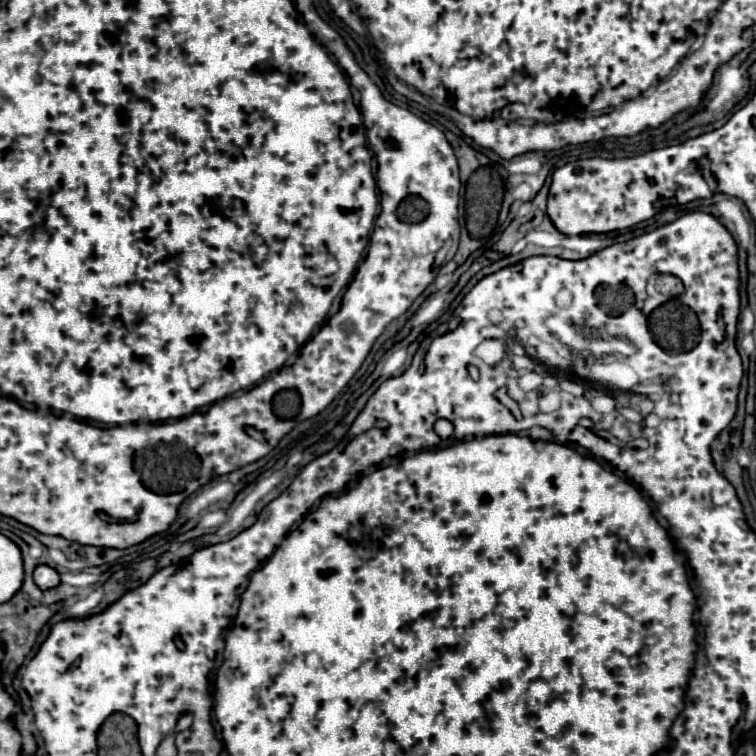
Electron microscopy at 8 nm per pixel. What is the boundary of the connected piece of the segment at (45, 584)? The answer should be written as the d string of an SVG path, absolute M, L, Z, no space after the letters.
M37 566L35 572L33 572L33 580L35 584L41 588L41 590L49 590L49 588L55 588L61 580L59 580L59 574L51 568L51 566Z

